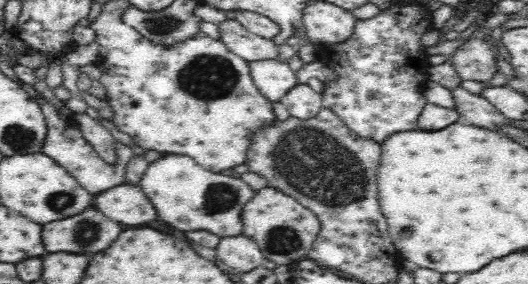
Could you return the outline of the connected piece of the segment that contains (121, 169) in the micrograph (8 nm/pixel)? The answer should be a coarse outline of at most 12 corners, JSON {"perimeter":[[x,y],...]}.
{"perimeter":[[29,90],[46,123],[43,155],[91,195],[125,181],[135,156],[115,143],[105,163],[87,143],[64,101]]}

